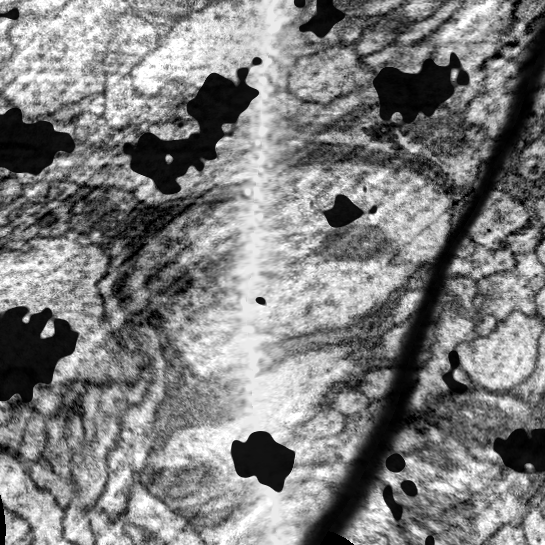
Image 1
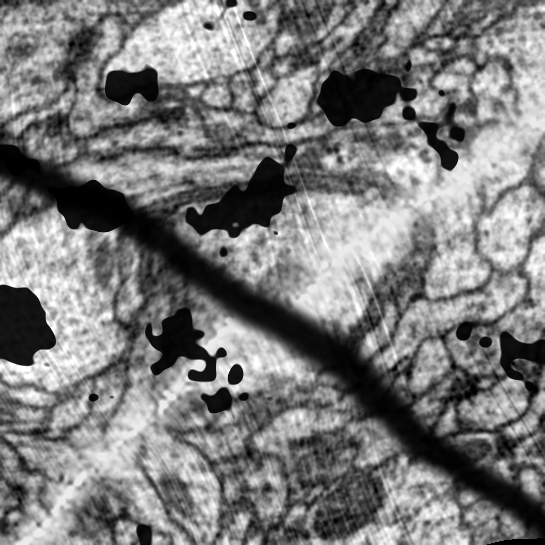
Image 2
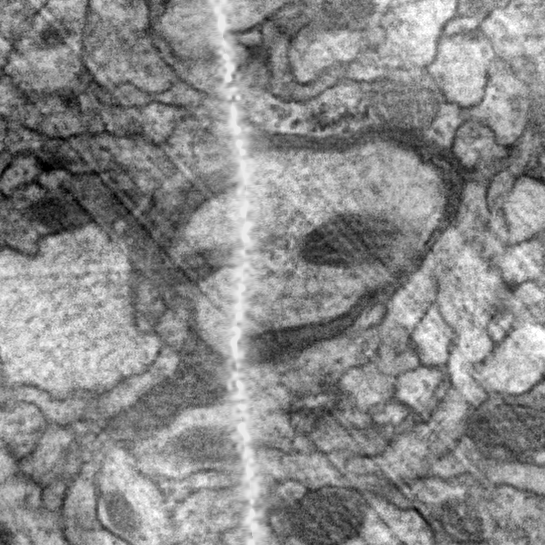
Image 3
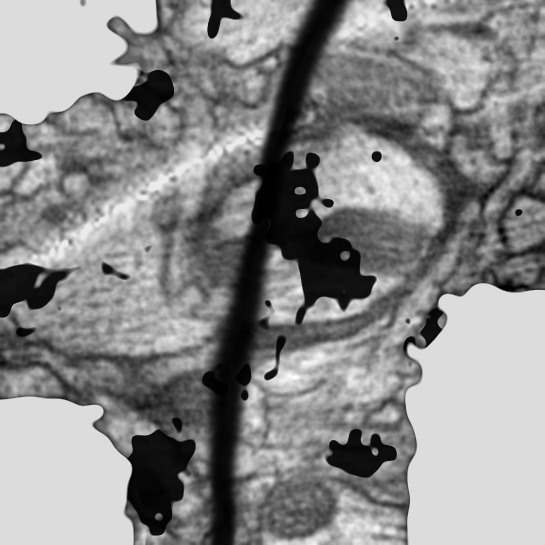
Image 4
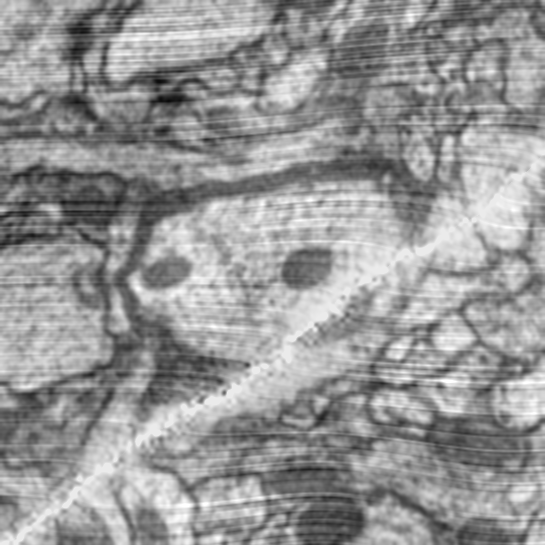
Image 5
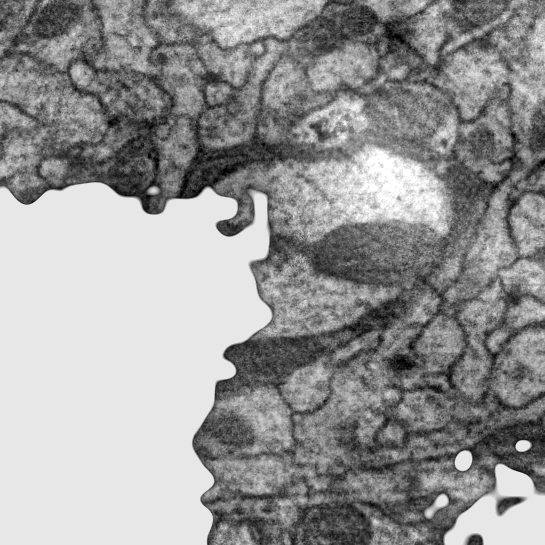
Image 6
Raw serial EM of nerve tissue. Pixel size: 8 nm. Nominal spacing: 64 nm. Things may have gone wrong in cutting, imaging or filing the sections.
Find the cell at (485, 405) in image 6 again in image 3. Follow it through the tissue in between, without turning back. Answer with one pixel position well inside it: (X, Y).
(416, 388)

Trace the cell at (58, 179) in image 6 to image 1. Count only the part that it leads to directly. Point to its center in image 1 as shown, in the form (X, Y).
(36, 193)

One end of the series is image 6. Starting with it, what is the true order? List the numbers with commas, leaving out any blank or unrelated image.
6, 4, 3, 1, 2, 5

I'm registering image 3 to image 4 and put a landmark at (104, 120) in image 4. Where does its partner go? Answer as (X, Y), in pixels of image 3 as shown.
(91, 124)

